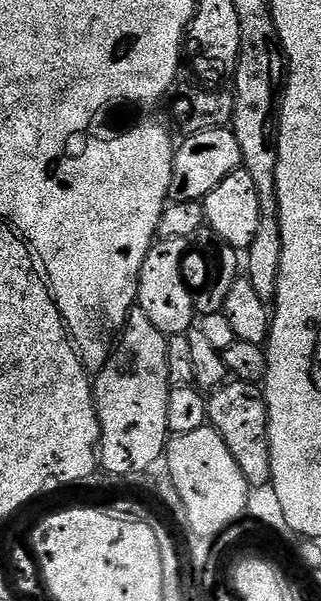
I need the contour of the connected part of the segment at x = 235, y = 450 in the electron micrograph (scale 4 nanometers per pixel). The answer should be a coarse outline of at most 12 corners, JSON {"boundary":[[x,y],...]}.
{"boundary":[[231,380],[208,397],[209,424],[255,490],[271,484],[263,390]]}

